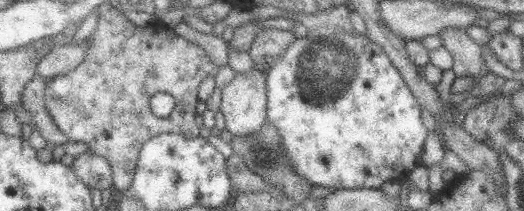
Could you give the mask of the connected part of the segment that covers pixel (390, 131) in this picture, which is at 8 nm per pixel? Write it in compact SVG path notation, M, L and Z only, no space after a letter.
M320 20L318 28L310 31L305 38L296 39L290 48L284 52L284 56L274 64L274 68L268 72L267 87L269 96L269 120L274 123L280 131L283 138L284 150L290 158L292 168L296 174L310 179L315 186L332 187L340 189L357 189L357 188L382 188L383 184L388 181L397 182L408 178L418 166L421 165L422 151L424 145L431 133L424 122L422 122L422 106L410 90L410 86L402 77L401 71L393 64L393 60L386 54L384 48L373 42L368 34L344 31L331 27L325 20Z

